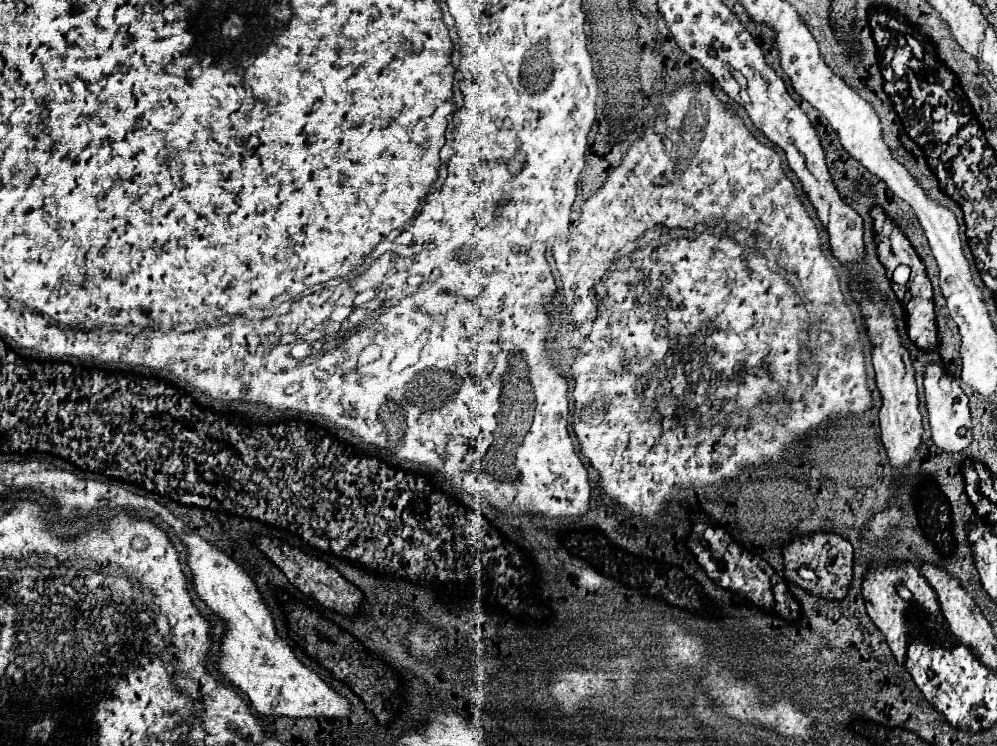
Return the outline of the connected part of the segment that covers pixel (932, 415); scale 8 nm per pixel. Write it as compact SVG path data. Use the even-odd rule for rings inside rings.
M930 364L924 374L924 396L934 444L946 454L964 454L964 450L972 444L972 422L964 390L950 378L950 374L944 374L938 364Z

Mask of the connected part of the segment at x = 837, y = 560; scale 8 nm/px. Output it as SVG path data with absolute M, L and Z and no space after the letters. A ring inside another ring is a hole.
M822 532L822 534L814 534L810 538L796 538L792 540L786 548L784 548L784 576L786 580L798 584L800 588L804 588L806 592L818 596L818 598L828 598L828 600L842 600L848 596L854 572L854 556L852 556L852 544L848 540L844 540L838 534L830 534L830 532ZM800 566L806 566L810 570L816 572L816 580L802 580L798 570Z

